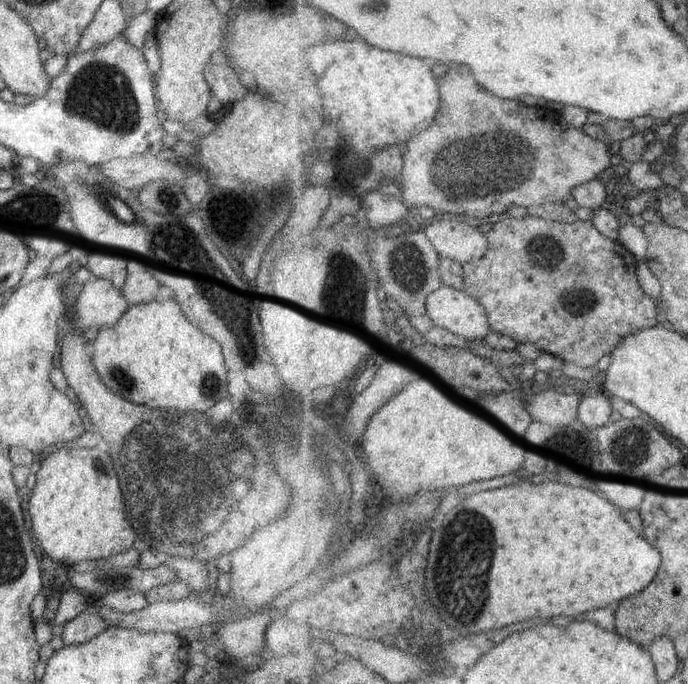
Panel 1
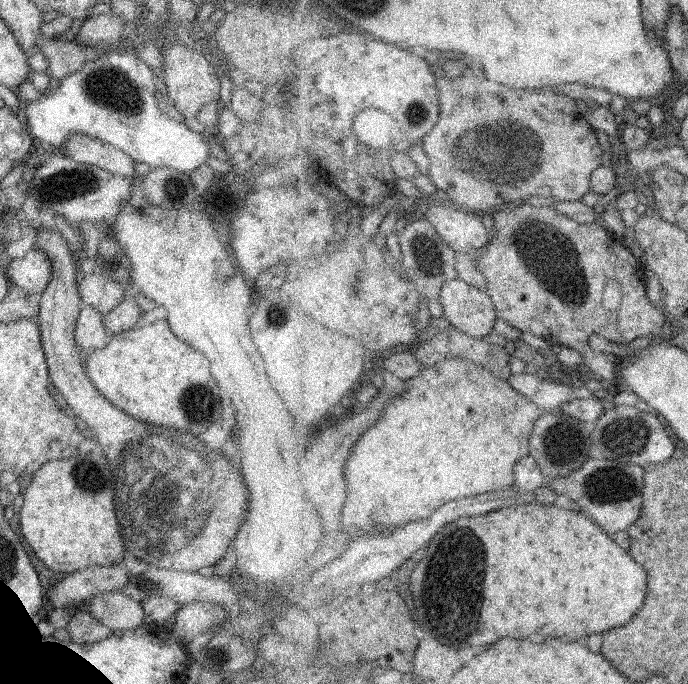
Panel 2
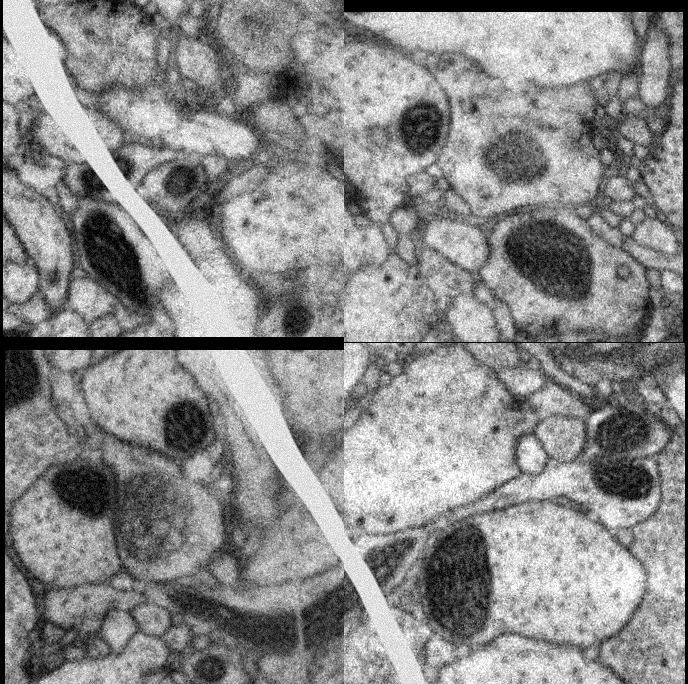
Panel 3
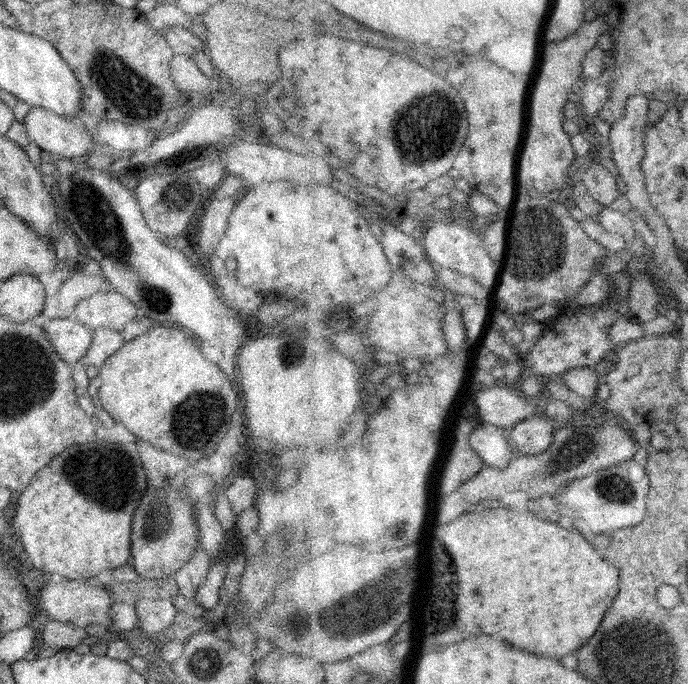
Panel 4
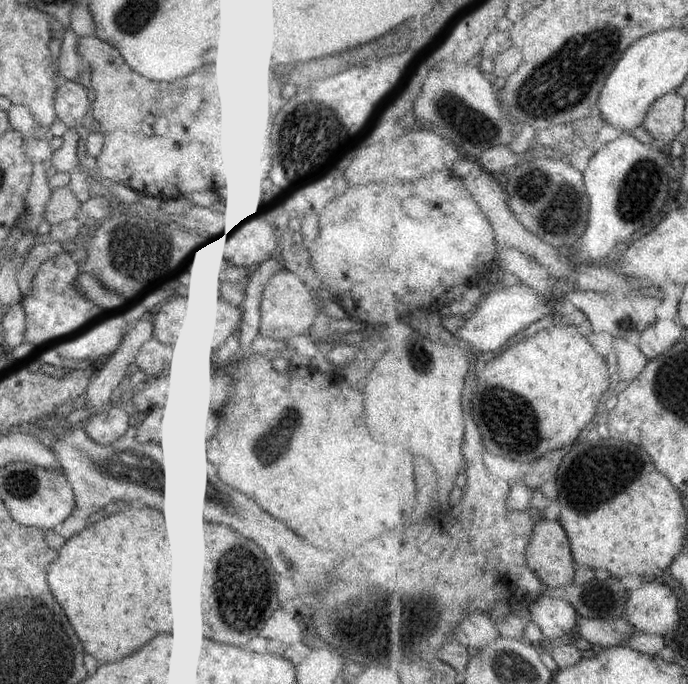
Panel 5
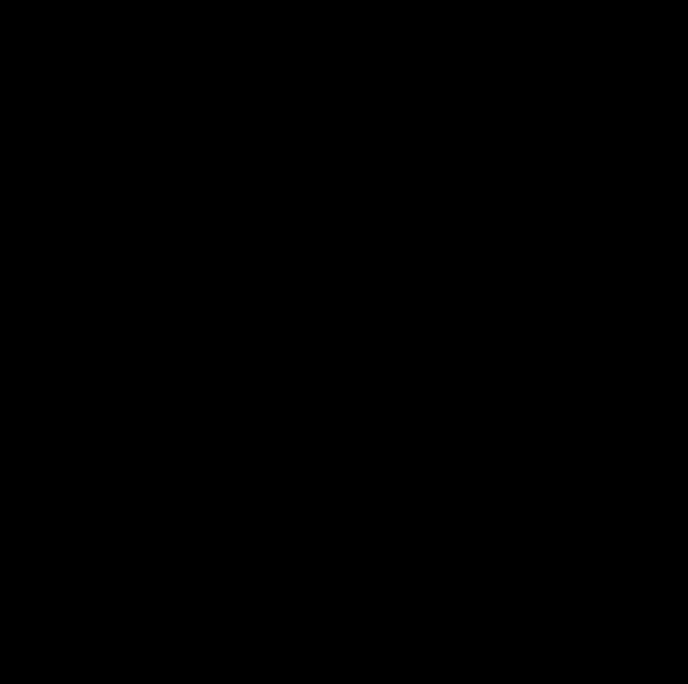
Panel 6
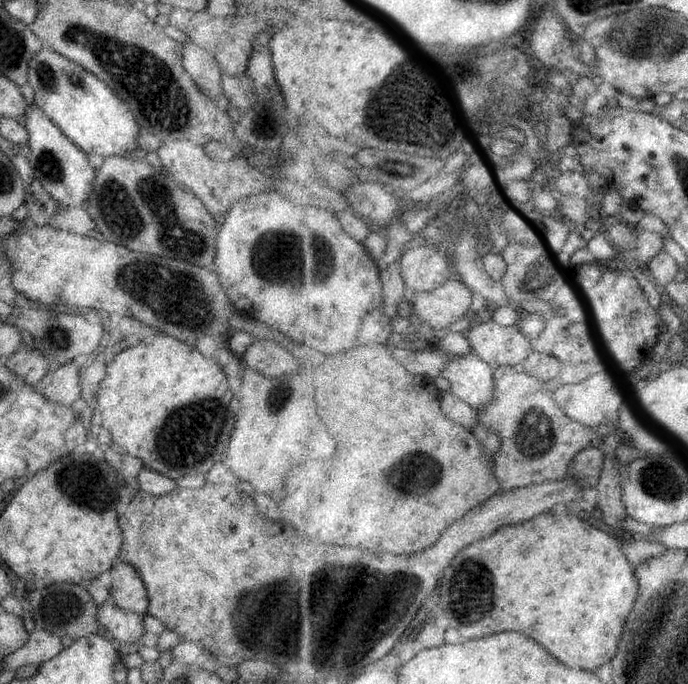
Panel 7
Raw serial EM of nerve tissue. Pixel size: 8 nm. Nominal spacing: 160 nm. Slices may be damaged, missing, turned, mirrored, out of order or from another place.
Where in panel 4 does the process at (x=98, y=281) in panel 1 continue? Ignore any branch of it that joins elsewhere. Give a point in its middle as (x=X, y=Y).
(x=69, y=339)

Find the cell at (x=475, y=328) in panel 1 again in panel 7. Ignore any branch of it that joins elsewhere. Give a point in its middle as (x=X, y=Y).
(x=502, y=346)

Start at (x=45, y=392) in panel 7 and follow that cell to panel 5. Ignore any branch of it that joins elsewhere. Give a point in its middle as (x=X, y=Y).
(x=632, y=363)

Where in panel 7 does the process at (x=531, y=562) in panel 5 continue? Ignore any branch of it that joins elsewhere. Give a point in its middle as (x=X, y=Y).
(x=127, y=590)

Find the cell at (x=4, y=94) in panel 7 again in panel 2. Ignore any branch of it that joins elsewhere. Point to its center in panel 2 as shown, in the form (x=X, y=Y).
(x=86, y=150)

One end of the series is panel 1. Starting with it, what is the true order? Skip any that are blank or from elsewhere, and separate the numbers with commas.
1, 2, 3, 4, 5, 7

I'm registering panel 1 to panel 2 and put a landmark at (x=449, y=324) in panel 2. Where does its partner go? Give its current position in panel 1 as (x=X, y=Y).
(x=441, y=345)

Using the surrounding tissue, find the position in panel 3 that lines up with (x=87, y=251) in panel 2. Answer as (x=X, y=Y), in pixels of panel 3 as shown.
(x=85, y=248)

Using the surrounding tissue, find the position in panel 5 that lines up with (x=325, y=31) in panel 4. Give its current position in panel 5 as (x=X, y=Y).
(x=404, y=48)

